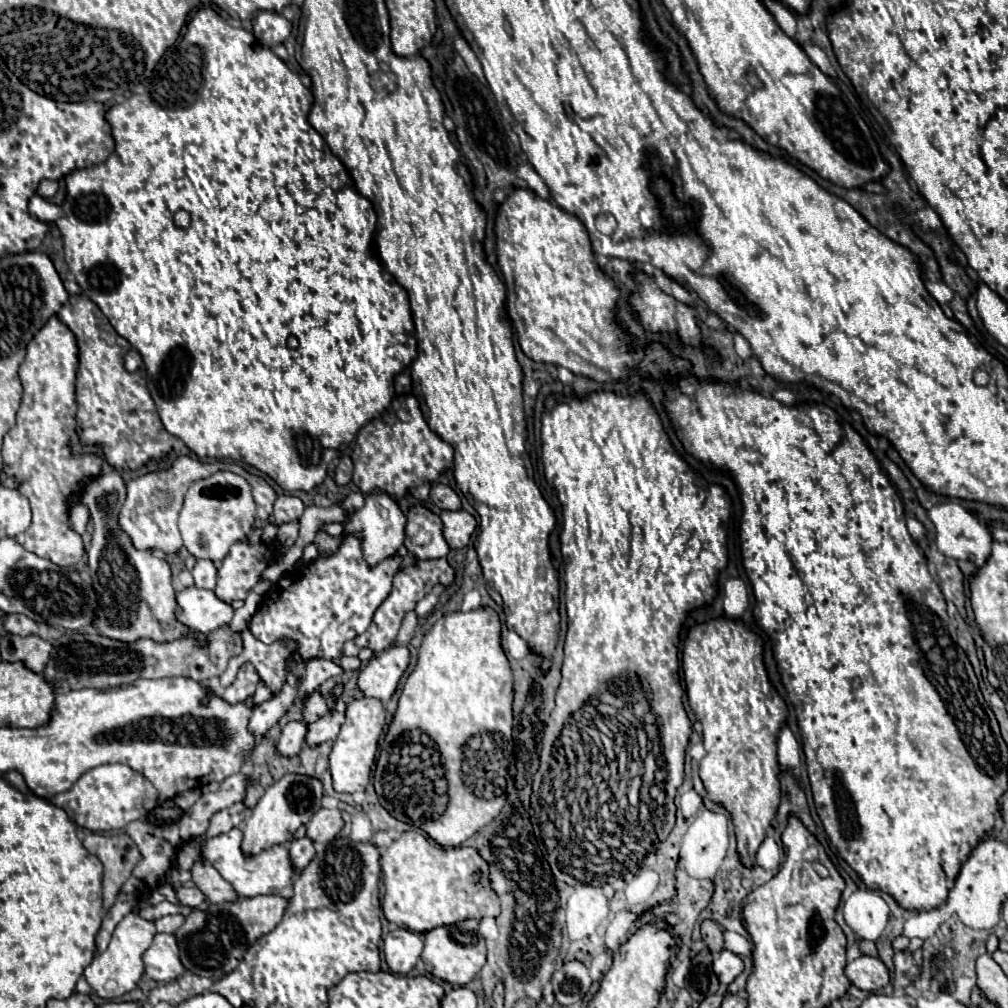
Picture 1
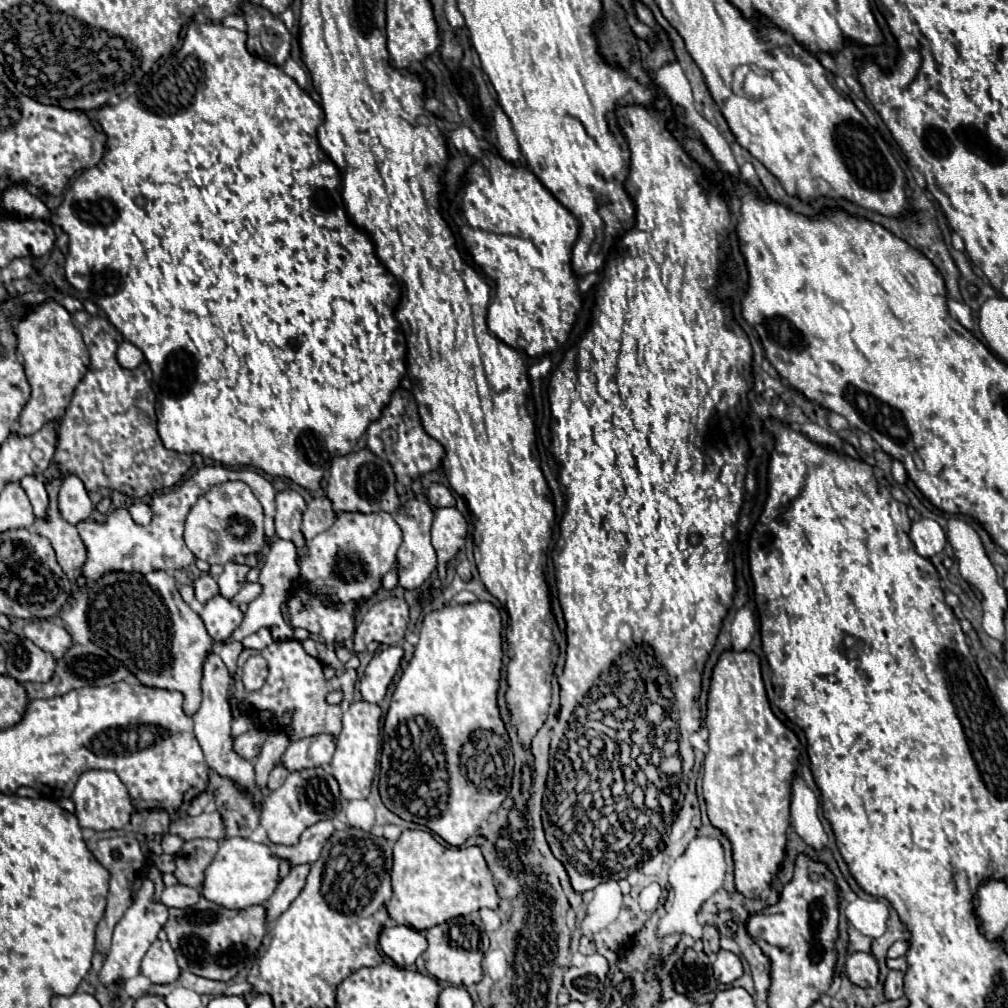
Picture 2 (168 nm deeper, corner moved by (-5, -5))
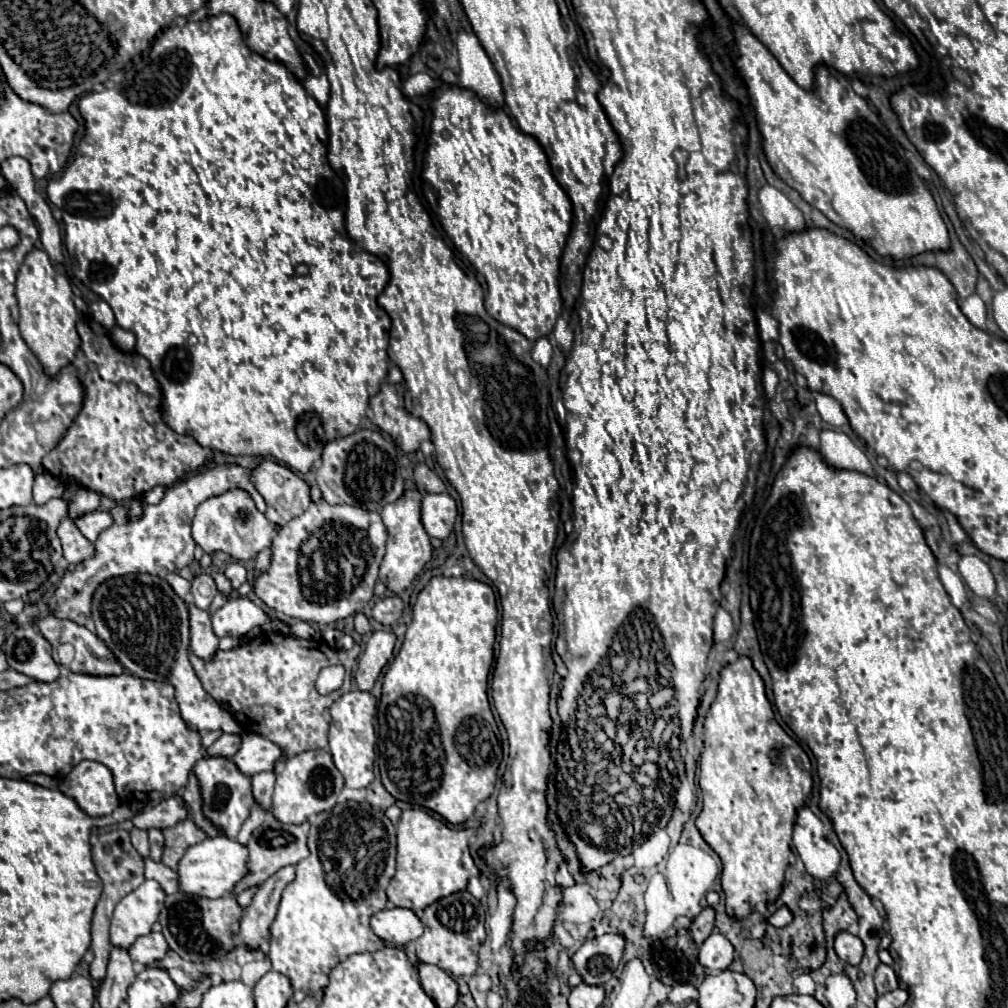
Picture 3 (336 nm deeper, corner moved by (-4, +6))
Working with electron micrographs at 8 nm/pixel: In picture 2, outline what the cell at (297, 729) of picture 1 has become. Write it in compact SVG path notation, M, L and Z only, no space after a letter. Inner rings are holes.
M277 764L277 766L271 770L271 774L269 774L267 788L269 788L269 790L277 790L277 788L285 782L287 776L289 776L289 770L287 770L283 764Z

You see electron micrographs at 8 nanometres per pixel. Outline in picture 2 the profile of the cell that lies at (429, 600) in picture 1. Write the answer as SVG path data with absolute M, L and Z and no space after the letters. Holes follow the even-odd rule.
M437 508L431 528L433 548L437 552L437 574L441 581L446 578L446 563L451 560L467 540L467 520L457 508Z

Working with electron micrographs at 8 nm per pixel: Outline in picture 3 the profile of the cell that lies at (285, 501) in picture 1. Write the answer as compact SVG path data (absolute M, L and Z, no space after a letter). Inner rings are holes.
M262 459L252 469L252 483L266 501L264 515L276 525L300 517L310 505L310 487L306 481L274 459Z

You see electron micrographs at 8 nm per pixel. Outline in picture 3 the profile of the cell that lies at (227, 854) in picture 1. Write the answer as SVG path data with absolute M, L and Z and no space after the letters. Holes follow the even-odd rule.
M206 837L204 841L188 847L184 857L180 859L180 865L176 867L178 887L184 893L218 899L222 895L228 895L234 889L234 885L248 873L246 861L248 861L248 849L238 841L226 837Z

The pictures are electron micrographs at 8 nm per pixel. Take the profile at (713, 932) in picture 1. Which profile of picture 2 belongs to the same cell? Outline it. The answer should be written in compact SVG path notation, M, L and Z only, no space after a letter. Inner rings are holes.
M705 926L701 940L703 940L703 946L705 946L705 948L703 948L705 954L707 954L709 958L715 958L715 954L721 950L717 928L715 928L715 926Z

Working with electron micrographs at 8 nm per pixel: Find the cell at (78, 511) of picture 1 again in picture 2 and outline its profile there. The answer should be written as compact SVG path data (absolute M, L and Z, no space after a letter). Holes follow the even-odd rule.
M205 466L199 468L191 478L183 480L181 486L175 486L171 490L165 490L163 494L155 494L149 502L151 510L153 510L153 520L147 526L139 526L133 522L129 510L119 508L115 510L107 522L99 524L99 522L79 522L77 530L81 540L87 546L87 562L83 566L83 576L79 578L79 586L83 588L87 580L97 580L101 574L109 572L109 570L125 570L125 572L149 572L149 570L177 570L177 568L187 568L195 556L193 552L185 546L183 542L183 524L185 524L185 516L191 510L191 506L195 504L195 500L211 486L223 484L227 480L241 480L245 484L251 486L253 494L259 498L263 510L265 510L265 536L273 538L275 536L275 524L273 524L273 516L275 516L275 488L257 472L251 470L229 470L225 466Z

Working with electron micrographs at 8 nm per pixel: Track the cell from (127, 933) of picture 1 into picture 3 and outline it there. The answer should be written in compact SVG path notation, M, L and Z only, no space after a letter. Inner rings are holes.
M144 881L138 889L124 895L112 915L110 941L128 949L140 935L148 935L164 907L166 893L156 881Z

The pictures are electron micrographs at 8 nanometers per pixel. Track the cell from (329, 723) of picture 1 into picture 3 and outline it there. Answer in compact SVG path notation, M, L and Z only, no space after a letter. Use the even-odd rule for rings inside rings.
M242 733L240 739L242 739L242 743L238 749L238 755L234 753L232 761L236 763L240 773L244 773L248 777L262 773L262 771L270 771L282 759L280 749L272 741L256 735L256 733Z

